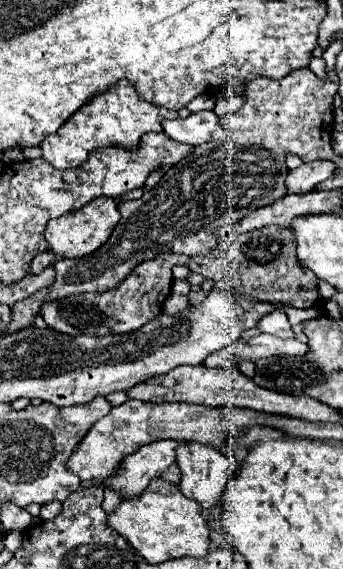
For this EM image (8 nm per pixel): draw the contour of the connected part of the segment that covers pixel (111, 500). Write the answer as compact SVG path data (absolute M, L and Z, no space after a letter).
M106 486L106 492L104 492L104 506L102 506L102 508L110 514L110 512L116 510L118 504L120 504L120 496L114 494L114 490L110 490L110 488Z

